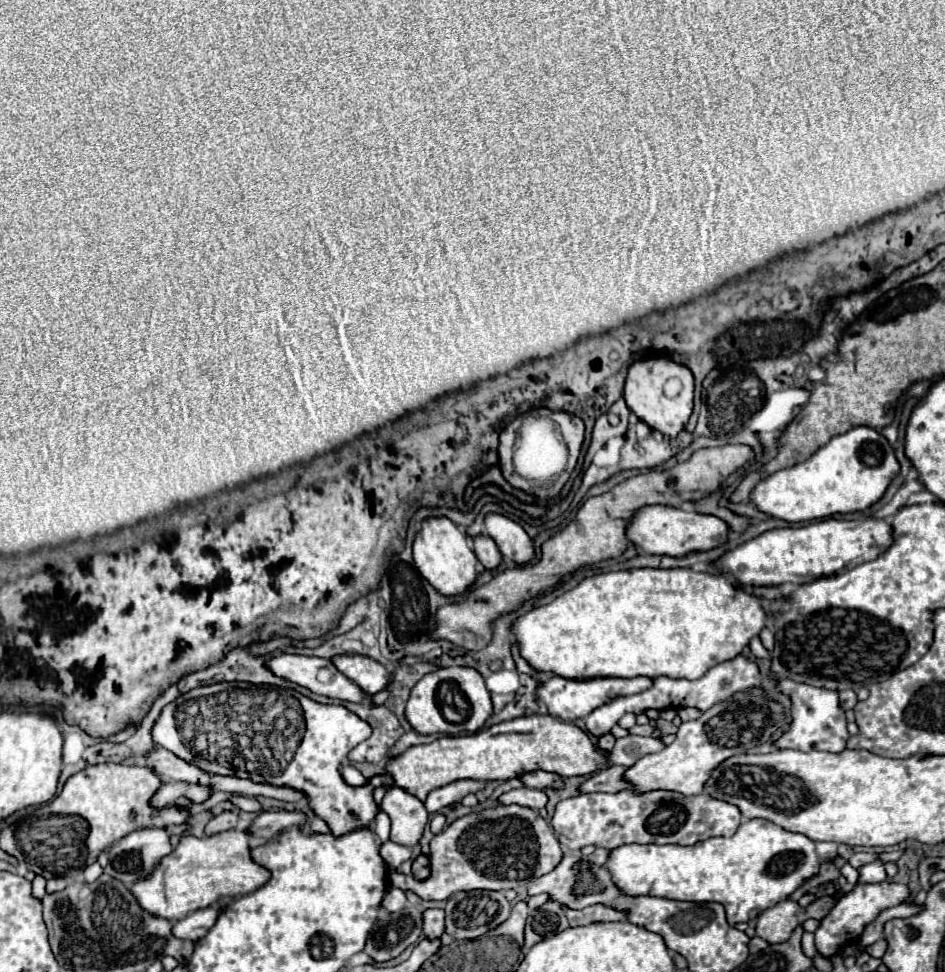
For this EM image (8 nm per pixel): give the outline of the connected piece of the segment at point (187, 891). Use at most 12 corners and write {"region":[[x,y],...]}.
{"region":[[246,831],[174,851],[130,891],[174,923],[266,883]]}

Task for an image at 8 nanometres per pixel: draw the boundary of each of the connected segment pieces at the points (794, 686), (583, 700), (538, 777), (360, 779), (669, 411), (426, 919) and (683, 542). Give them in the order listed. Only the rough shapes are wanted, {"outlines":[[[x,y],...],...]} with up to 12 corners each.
{"outlines":[[[776,677],[790,697],[778,749],[846,749],[838,693]],[[550,677],[536,699],[552,717],[574,721],[652,679]],[[522,773],[518,779],[530,789],[562,787],[556,773]],[[352,765],[342,767],[346,783],[362,785],[366,777]],[[670,357],[626,375],[632,413],[666,437],[692,415],[694,375]],[[424,909],[422,931],[430,939],[444,933],[444,911]],[[646,505],[626,539],[650,555],[682,557],[726,541],[714,515]]]}

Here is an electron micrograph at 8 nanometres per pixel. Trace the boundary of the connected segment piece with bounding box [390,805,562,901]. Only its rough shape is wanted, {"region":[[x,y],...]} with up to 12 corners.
{"region":[[496,805],[430,841],[422,899],[518,889],[550,873],[560,843],[538,811]]}

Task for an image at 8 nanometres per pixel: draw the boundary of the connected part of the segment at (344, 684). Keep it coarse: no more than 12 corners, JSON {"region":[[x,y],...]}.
{"region":[[282,653],[276,677],[342,701],[364,693],[330,659]]}

